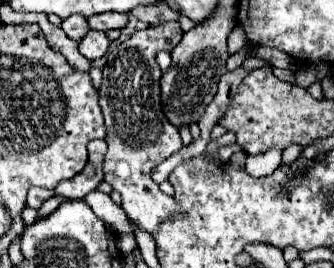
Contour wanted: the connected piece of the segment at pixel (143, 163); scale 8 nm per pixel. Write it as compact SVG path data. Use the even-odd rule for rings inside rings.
M163 22L159 26L139 30L107 54L107 64L103 68L103 84L99 88L99 106L103 110L107 128L105 142L109 146L103 166L105 182L121 194L121 206L127 212L127 216L149 234L155 234L157 224L161 224L161 220L177 212L175 198L159 190L159 186L151 180L151 170L181 148L177 128L173 128L161 112L161 70L155 62L157 52L171 52L179 44L181 36L183 30L179 22Z

